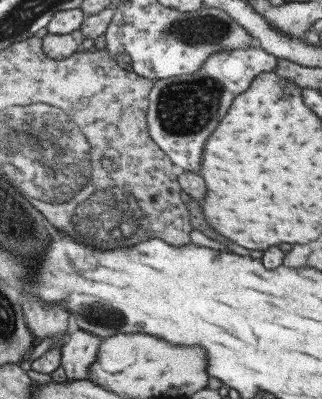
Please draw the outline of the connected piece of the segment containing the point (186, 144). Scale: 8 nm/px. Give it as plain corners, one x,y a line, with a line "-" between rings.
261,47
237,48
215,52
206,59
204,66
194,74
154,80
148,94
146,110
147,132
151,140
169,157
169,160
185,170
199,170
203,140
223,118
225,110
237,94
241,94
260,73
275,71
277,60

